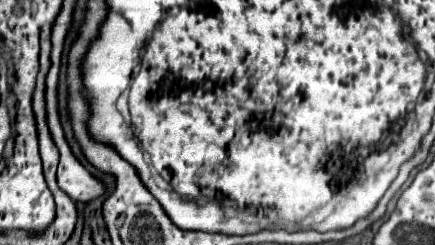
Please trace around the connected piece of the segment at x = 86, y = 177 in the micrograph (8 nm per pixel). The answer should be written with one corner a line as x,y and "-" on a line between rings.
60,120
48,124
50,134
56,140
56,146
60,148
60,160
58,164
58,186
74,200
74,202
88,202
92,198
98,198
100,194
104,194
104,186
100,180
96,180
86,168
82,168
82,164
74,158
74,154
70,154
70,148
66,144
66,138
62,134
62,126

